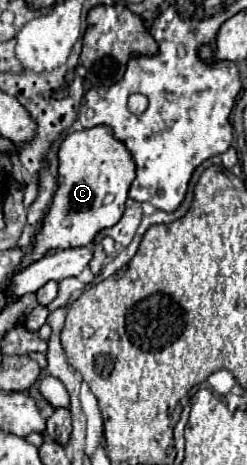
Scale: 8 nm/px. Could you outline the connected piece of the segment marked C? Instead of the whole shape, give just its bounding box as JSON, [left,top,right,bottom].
[18,125,136,271]

